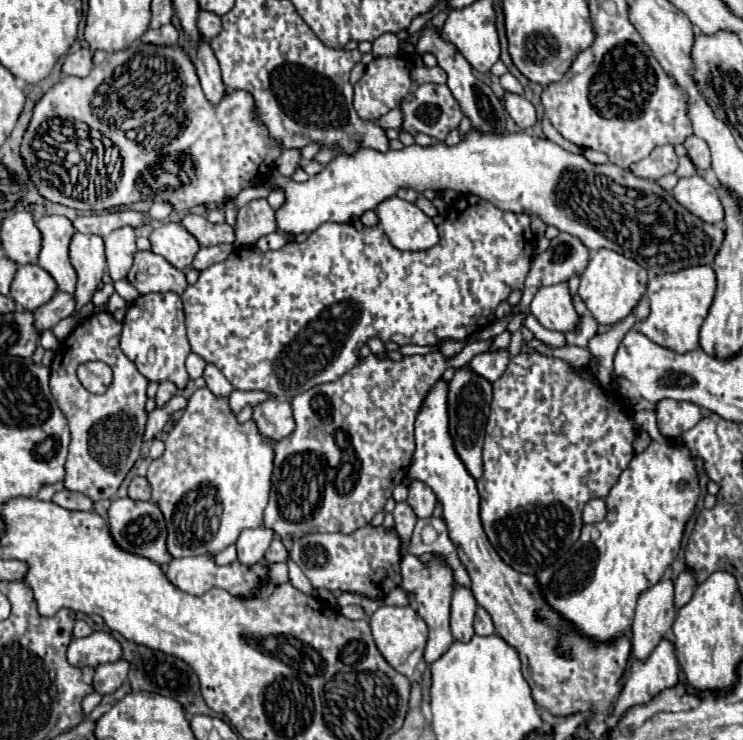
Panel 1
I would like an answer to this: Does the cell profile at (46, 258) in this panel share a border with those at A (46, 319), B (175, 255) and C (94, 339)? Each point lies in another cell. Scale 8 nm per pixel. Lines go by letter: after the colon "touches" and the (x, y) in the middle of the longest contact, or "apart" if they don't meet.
A: touches (65, 292)
B: apart
C: apart

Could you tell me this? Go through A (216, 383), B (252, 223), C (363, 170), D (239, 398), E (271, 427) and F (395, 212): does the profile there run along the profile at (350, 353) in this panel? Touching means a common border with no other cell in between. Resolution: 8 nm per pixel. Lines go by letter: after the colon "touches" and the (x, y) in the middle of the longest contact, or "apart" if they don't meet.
A: touches (222, 374)
B: touches (245, 247)
C: touches (494, 204)
D: touches (253, 390)
E: touches (279, 398)
F: touches (410, 250)

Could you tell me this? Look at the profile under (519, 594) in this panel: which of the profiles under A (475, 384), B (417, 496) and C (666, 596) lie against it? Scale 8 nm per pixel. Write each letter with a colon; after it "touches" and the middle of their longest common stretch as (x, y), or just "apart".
A: touches (452, 439)
B: touches (430, 488)
C: touches (631, 643)

